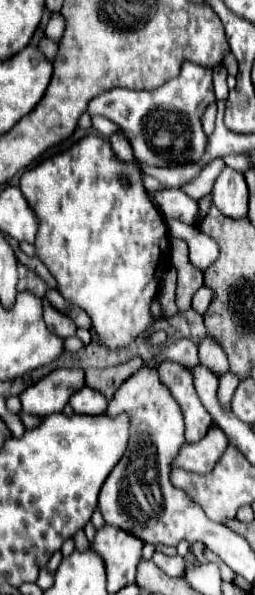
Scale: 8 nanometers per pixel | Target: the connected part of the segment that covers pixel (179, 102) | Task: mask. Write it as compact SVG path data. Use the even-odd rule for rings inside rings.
M184 63L182 73L176 79L166 81L162 87L154 91L134 91L134 89L110 89L96 99L90 101L88 113L102 115L92 117L94 129L110 139L112 135L122 131L132 143L134 155L138 161L156 165L156 167L170 167L170 165L184 165L190 161L198 161L204 153L208 137L202 131L202 113L214 101L212 91L212 71L202 65Z

